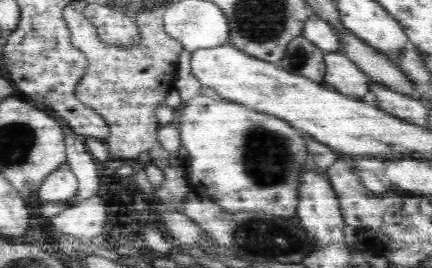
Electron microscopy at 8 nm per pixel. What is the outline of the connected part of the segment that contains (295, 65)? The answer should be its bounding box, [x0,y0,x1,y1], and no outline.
[278,33,325,84]

